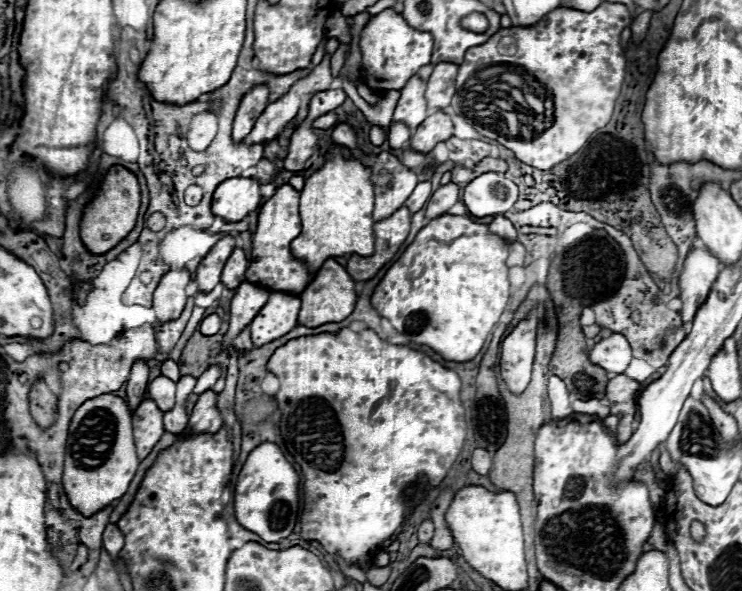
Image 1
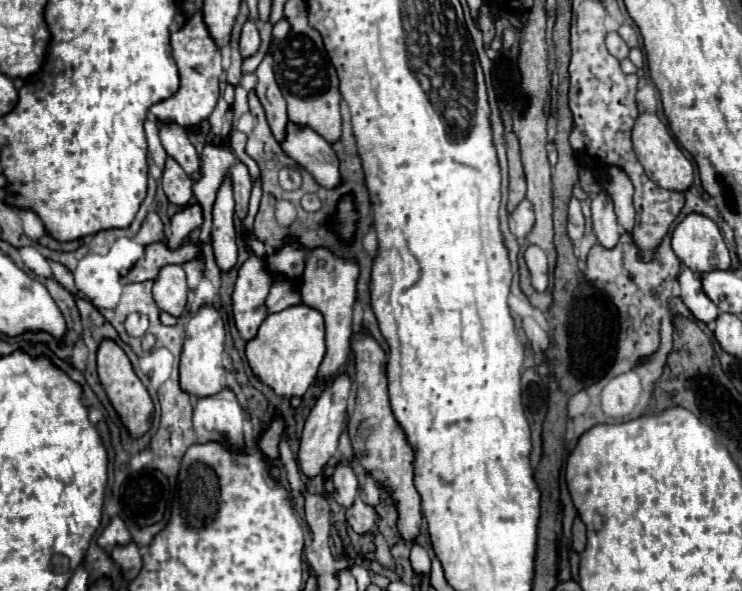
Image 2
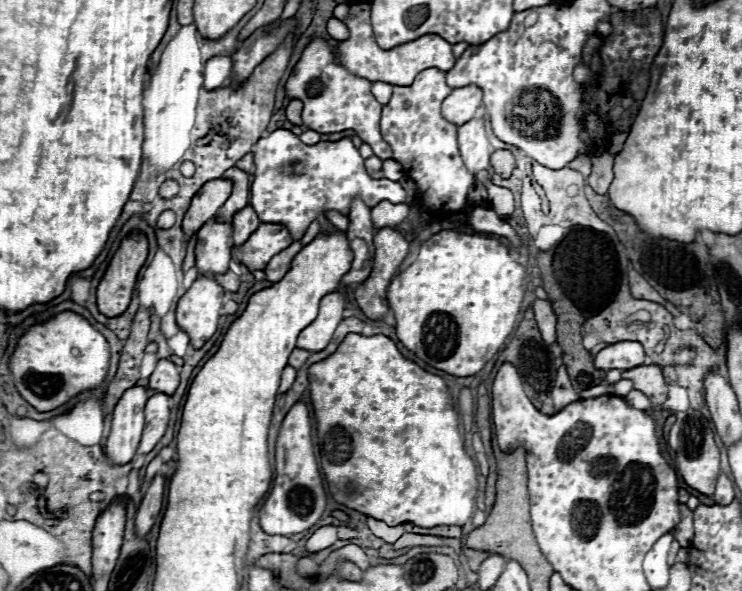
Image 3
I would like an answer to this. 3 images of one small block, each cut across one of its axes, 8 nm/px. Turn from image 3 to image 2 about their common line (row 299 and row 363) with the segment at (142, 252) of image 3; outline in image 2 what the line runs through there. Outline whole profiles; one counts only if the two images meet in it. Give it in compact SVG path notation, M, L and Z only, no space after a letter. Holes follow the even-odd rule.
M102 340L100 348L98 348L98 376L100 376L100 382L102 382L104 390L106 390L112 406L120 414L124 426L128 428L128 432L132 436L142 436L144 432L148 432L150 424L152 424L150 418L152 418L152 412L154 412L152 398L150 398L146 386L134 374L126 352L114 340Z

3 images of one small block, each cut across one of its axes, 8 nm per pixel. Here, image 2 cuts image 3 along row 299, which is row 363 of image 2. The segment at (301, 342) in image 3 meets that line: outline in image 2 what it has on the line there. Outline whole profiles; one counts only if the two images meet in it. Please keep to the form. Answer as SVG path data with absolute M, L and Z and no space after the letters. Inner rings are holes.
M314 248L308 254L306 270L300 282L302 302L320 310L326 322L326 356L320 366L318 376L336 376L340 366L346 362L350 352L350 336L352 336L352 306L356 300L356 284L358 284L360 268L356 260L346 260L336 256L330 248Z

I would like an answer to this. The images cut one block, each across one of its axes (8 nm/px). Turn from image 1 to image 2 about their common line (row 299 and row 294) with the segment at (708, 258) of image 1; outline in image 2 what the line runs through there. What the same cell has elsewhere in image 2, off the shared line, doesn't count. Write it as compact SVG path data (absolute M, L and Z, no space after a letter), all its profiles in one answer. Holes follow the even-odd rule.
M684 266L678 274L678 282L680 282L680 296L684 300L684 304L688 306L688 310L702 322L712 322L720 310L718 306L706 296L706 292L702 290L702 274L696 274L692 268Z

